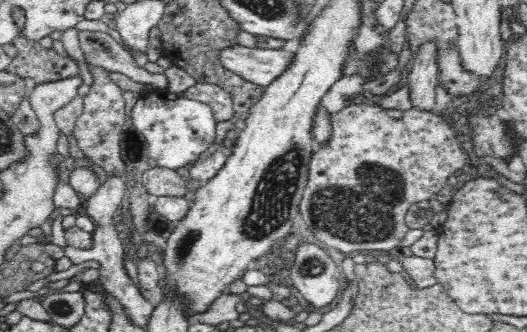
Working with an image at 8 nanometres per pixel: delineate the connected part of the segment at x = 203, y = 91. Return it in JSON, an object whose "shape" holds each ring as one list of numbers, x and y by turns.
{"shape":[[196,83,192,88,176,96,210,106,217,123,228,121,234,115,232,95,215,84]]}

